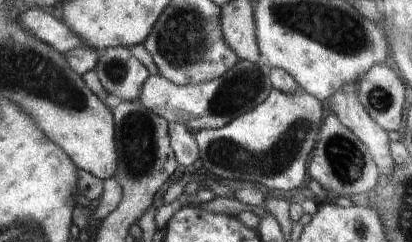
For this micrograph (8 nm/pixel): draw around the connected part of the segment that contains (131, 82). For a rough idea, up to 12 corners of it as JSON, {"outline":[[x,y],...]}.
{"outline":[[124,46],[100,52],[95,69],[104,90],[140,100],[150,75]]}

